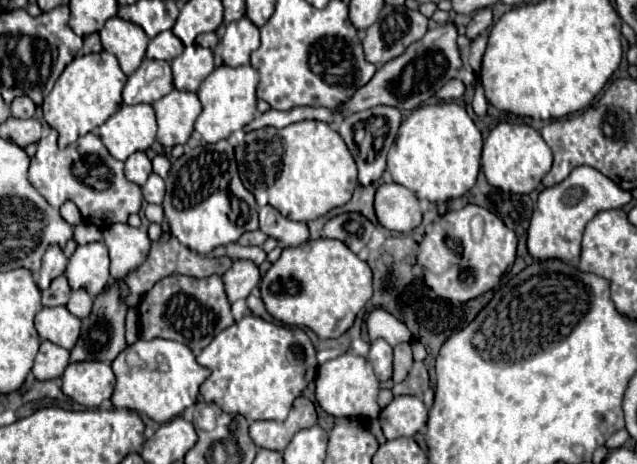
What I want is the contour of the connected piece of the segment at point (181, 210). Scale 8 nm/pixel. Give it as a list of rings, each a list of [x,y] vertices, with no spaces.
[[[228,141],[194,149],[188,147],[186,153],[172,163],[166,177],[166,199],[162,207],[172,235],[200,255],[230,245],[238,241],[242,233],[258,229],[258,205],[238,177],[234,149]]]

